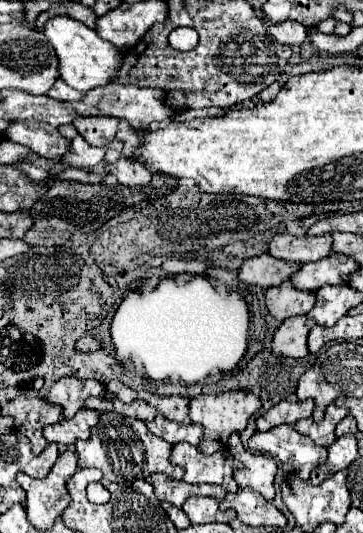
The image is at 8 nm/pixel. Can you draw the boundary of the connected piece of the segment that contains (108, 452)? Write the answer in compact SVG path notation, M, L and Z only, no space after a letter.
M118 412L102 414L98 424L92 428L90 440L78 440L74 448L78 454L78 468L98 468L102 470L104 478L112 482L132 482L154 472L164 472L174 480L182 480L184 476L184 468L170 462L172 444L154 436L142 420L128 418Z

